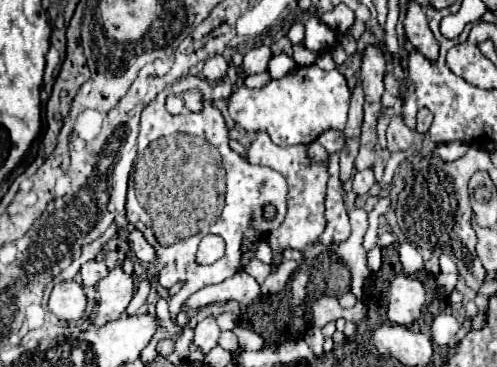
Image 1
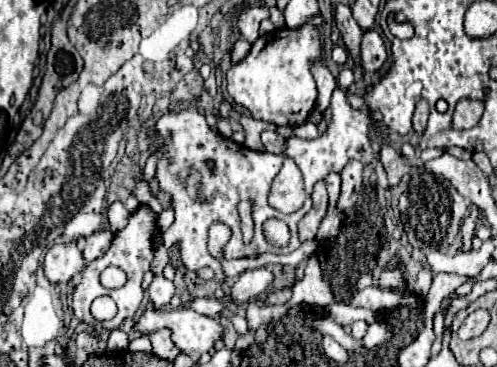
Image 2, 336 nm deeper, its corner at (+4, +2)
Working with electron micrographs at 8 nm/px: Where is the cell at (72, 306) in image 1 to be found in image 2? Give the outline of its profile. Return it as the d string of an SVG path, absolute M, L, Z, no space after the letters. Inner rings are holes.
M76 243L52 245L44 257L44 273L52 283L66 283L84 269L86 261Z

